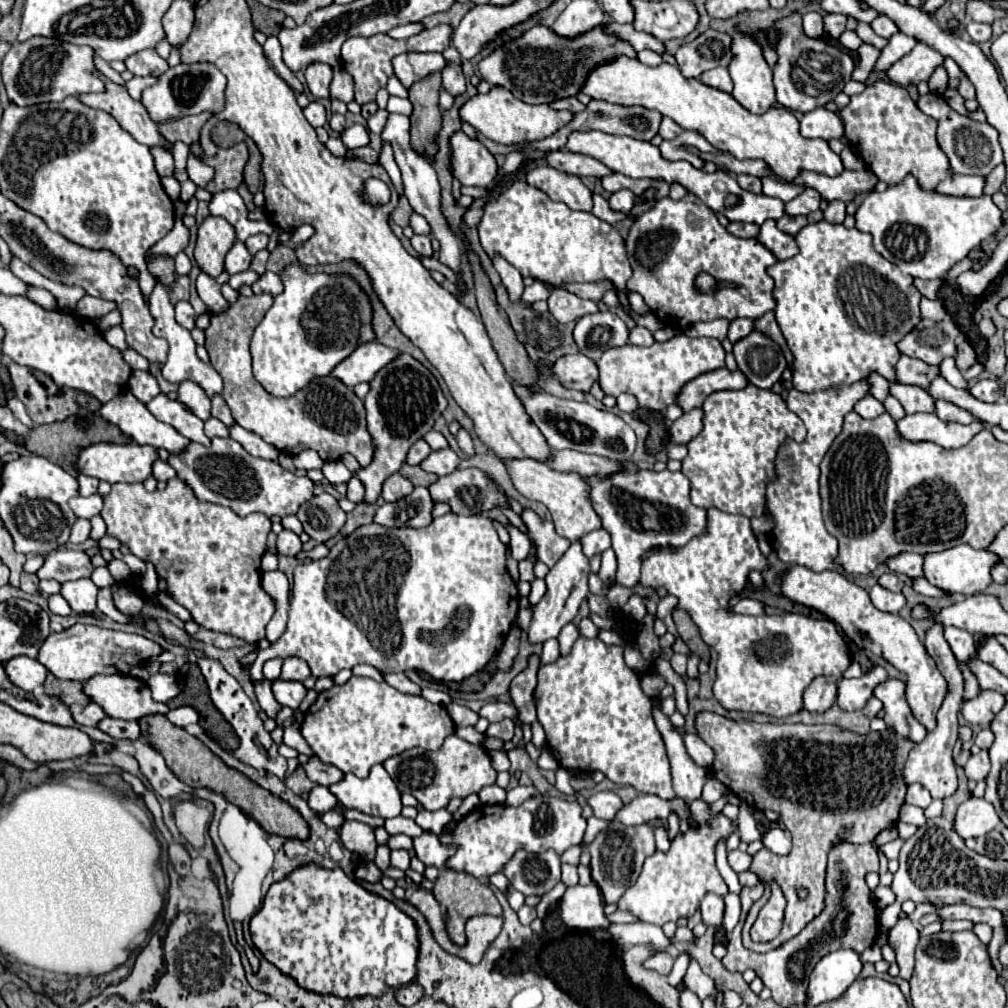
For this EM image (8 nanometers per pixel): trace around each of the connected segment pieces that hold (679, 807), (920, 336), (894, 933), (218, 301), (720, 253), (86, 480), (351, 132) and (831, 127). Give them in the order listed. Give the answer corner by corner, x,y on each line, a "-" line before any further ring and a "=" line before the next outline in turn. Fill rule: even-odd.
639,795
637,799
633,799
625,807
621,807
621,811
617,811
613,821
625,823
627,827
635,827
635,825
641,825
651,819
659,819
659,817
667,819
667,815
671,811
675,811
675,813
679,813
679,817
687,817
687,821
691,821
691,815
683,807
683,799
675,797
673,801
663,801
657,795
=
921,319
913,331
909,331
899,343
899,351
913,359
921,359
929,365
939,365
941,359
955,355
955,339
959,335
957,325
947,321
=
899,919
897,925
889,931
889,945
897,955
901,979
909,979
913,973
913,963
915,963
913,953
917,943
919,943
919,931
911,919
=
199,273
197,277
197,293
205,301
211,313
223,313
229,309
229,303
223,299
217,281
205,273
=
687,193
679,201
673,201
671,197
657,199
655,205
641,217
637,217
631,225
629,235
625,239
625,249
633,269
633,275
627,281
629,291
637,291
645,299
651,313
655,313
665,323
665,327
685,331
689,325
697,321
733,321
737,317
759,319
763,313
773,311
775,307
773,279
765,271
767,267
777,263
775,255
769,249
765,249
757,239
739,239
727,233
727,229
717,221
715,213
691,193
-
701,271
709,273
715,279
715,291
703,293
697,289
697,275
=
77,475
77,481
79,481
79,493
81,493
83,497
97,493
99,479
95,479
95,477
87,477
87,475
=
353,125
353,127
345,129
341,139
343,139
343,145
347,149
357,149
357,147
369,145
369,133
367,133
367,129
363,125
=
817,107
809,113
805,113
799,123
801,123
801,135
803,137
811,137
811,139
819,137
819,139
829,141
833,137
839,139
843,135
841,119
835,113
827,111
825,107

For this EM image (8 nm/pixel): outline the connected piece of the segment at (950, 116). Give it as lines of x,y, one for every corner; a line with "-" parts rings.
927,93
927,95
919,97
917,107
923,113
937,119
937,123
939,123
937,143
949,159
953,175
989,175
995,165
1003,163
1003,151
1001,151
1001,145
997,141
997,131
989,123
977,123
965,115
955,113
945,103
945,99
941,95
935,95
935,93

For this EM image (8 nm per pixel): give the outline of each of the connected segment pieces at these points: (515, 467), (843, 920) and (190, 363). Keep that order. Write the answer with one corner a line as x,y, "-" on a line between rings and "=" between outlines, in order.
503,459
503,465
507,467
507,473
521,495
533,501
541,501
551,511
553,525
557,527
557,533
561,537
577,541
581,535
587,535
589,531
601,527
601,521
589,503
587,485
581,481
579,475
555,471
549,465
535,459
=
841,841
839,845
835,845
827,857
827,873
825,873
827,895
825,895
823,913
817,915
817,919
809,921
805,925
805,929
799,935
795,935
795,939
789,939
767,953
753,953
741,945
743,919
747,917
747,911
761,889
761,887
755,887
755,889
743,887
743,891
739,895
741,897
741,921
729,935
727,955
723,959
723,965
729,971
739,971
739,973
743,973
745,969
753,969
757,973
757,977
765,983
765,987
771,989
773,999
779,1005
803,1007
809,975
821,957
825,957
827,953
837,951
837,949
853,949
853,951
861,953
863,949
871,947
877,941
877,935
879,935
877,907
875,907
875,903
871,899
871,891
865,883
865,875
869,871
879,871
877,849
871,843
853,845
853,843
=
155,279
155,287
153,287
153,291
151,291
149,305
151,305
151,313
153,313
153,317
155,317
153,333
155,333
157,337
163,337
163,339
169,343
169,355
167,355
165,365
161,367
163,377
165,377
169,383
177,383
177,385
179,385
183,379
189,379
189,381
197,383
197,385
205,391
205,395
207,395
209,399
213,399
215,395
219,395
219,393
223,391
223,379
221,379
221,375
219,375
209,363
203,363
203,361
197,357
197,353
195,353
195,341
193,341
191,333
175,321
173,303
169,301
169,287
167,287
163,281
159,281
159,279

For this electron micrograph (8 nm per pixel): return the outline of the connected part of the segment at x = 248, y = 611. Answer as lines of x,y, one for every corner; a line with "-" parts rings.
177,477
167,483
163,491
149,493
143,483
113,485
105,497
105,509
101,517
107,523
107,533
127,543
131,553
139,559
149,559
157,575
167,579
171,597
191,611
193,619
211,631
229,633
249,643
257,643
265,637
265,627
275,613
275,603
261,587
261,557
267,551
267,535
271,533
271,521
267,515
251,513
247,517
235,515
231,509
211,503
201,503
193,497
189,487

